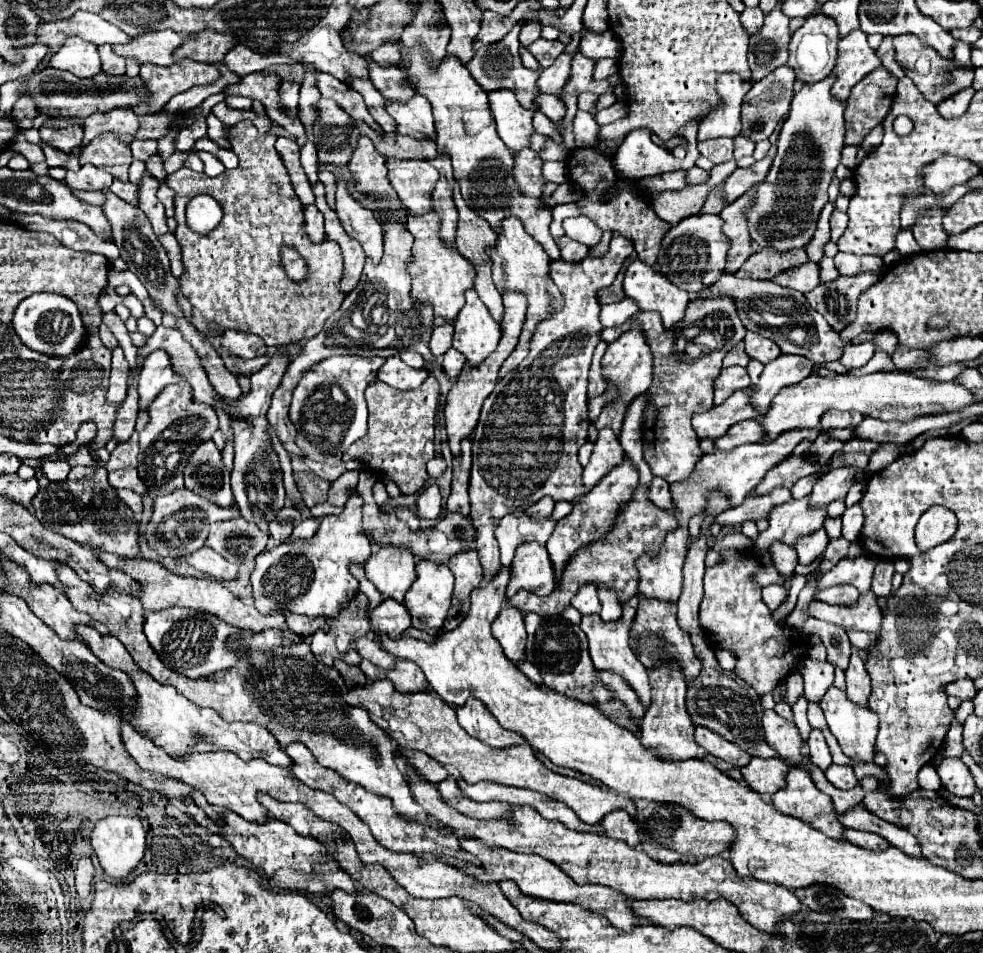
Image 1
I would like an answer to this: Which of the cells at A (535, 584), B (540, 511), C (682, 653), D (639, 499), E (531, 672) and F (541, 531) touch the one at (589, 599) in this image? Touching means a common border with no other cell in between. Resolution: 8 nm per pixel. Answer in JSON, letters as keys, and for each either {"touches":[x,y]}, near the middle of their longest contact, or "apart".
{"A":"apart","B":"apart","C":"apart","D":{"touches":[580,586]},"E":"apart","F":"apart"}

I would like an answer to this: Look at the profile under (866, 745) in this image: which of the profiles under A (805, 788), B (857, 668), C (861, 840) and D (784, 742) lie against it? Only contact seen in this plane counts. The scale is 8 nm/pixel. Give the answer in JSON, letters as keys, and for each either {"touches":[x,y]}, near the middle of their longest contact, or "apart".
{"A":"apart","B":{"touches":[852,701]},"C":"apart","D":"apart"}

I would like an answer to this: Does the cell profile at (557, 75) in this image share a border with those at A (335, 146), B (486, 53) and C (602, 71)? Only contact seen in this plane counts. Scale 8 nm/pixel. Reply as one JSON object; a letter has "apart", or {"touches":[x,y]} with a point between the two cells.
{"A":"apart","B":{"touches":[537,83]},"C":"apart"}

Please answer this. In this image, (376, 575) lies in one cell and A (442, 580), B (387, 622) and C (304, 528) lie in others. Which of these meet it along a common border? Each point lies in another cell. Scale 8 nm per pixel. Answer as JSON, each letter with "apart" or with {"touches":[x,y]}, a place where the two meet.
{"A":{"touches":[412,582]},"B":{"touches":[393,599]},"C":"apart"}

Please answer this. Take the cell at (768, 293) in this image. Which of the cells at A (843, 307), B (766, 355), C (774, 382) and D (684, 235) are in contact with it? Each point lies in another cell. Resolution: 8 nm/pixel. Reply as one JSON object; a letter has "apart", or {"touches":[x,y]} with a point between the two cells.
{"A":{"touches":[820,315]},"B":{"touches":[768,339]},"C":{"touches":[800,355]},"D":{"touches":[708,286]}}

